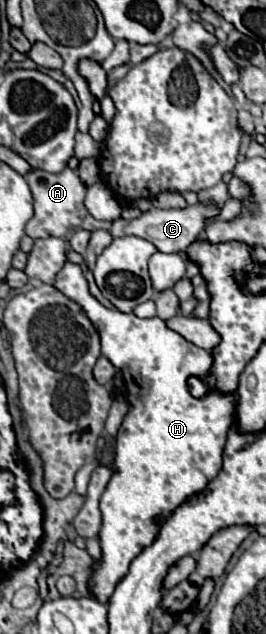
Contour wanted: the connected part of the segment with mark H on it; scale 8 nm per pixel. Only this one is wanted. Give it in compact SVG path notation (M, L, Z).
M67 261L55 279L55 287L85 309L87 317L93 321L95 329L101 335L101 353L123 373L127 389L125 399L129 403L129 411L119 427L113 473L105 493L101 495L101 559L93 561L89 577L91 597L95 601L101 601L103 605L109 605L109 597L113 595L117 581L121 581L121 577L129 573L129 565L141 553L141 549L149 547L157 539L163 521L173 513L173 509L177 509L177 505L185 503L189 497L193 497L193 493L205 489L205 485L219 473L223 447L227 441L227 433L235 421L239 397L237 393L217 393L217 389L209 389L205 397L193 397L187 389L187 379L209 377L209 369L213 367L213 355L189 343L177 331L169 329L167 323L159 317L141 319L133 313L121 313L117 309L103 307L95 297L91 297L79 265Z

